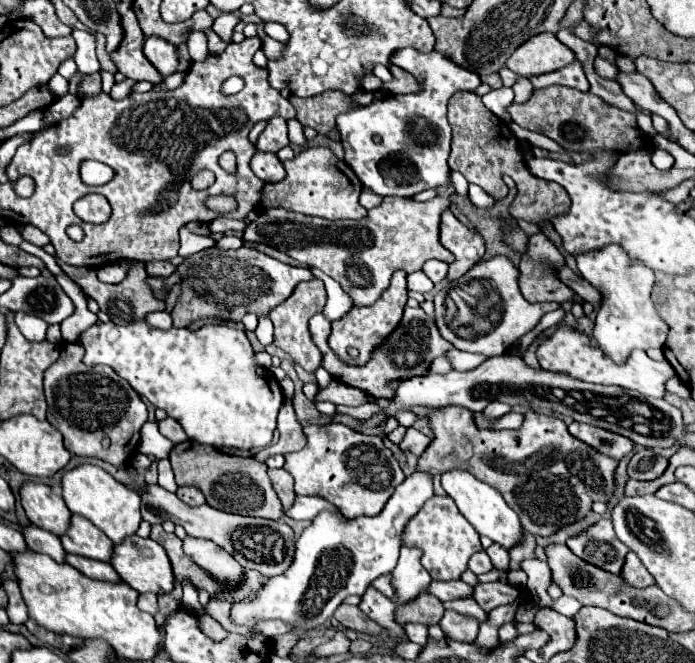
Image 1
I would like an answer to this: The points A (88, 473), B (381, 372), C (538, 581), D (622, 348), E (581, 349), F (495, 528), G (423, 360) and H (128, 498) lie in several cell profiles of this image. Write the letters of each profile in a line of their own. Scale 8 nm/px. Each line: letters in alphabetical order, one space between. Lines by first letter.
A H
B G
C
D
E
F

